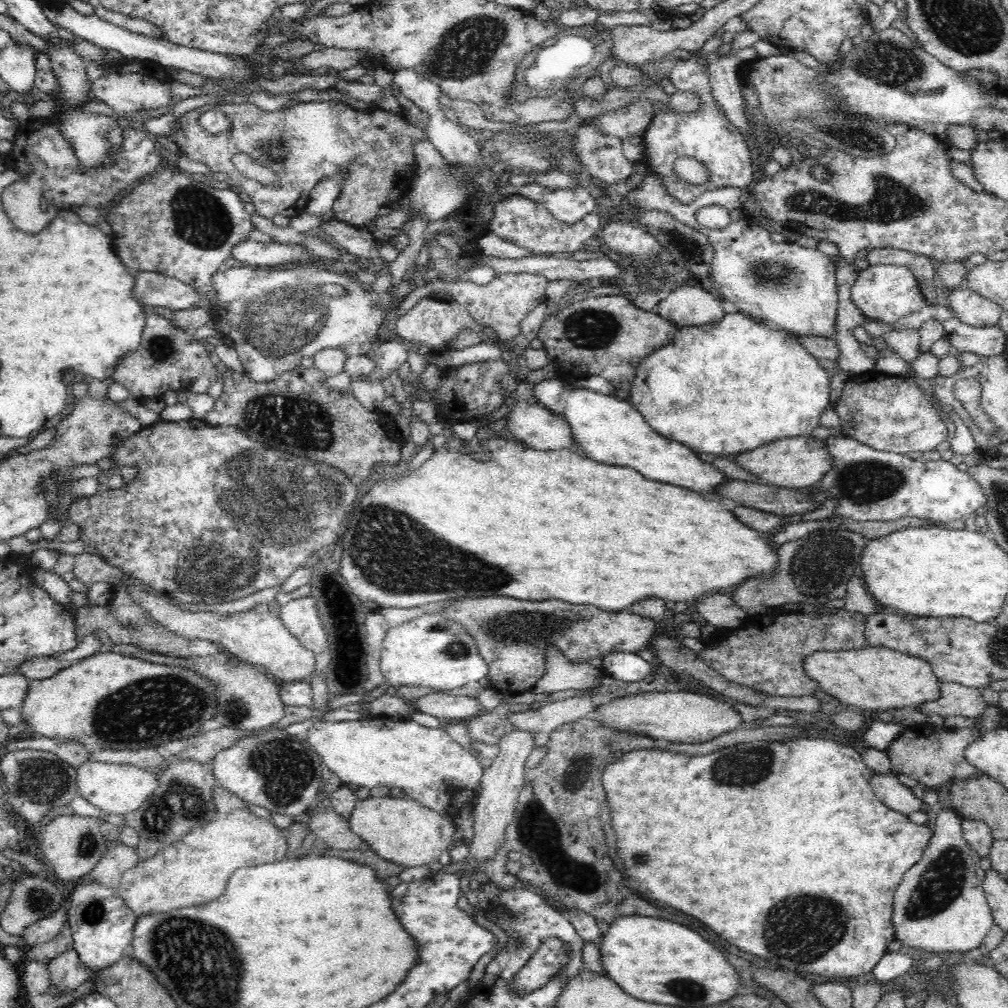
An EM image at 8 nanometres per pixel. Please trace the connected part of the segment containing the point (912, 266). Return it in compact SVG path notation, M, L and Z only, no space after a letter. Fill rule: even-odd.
M895 248L870 249L866 256L862 258L870 265L893 262L894 264L909 268L919 280L919 284L923 284L922 294L927 304L936 303L934 285L937 284L937 274L936 267L932 264L931 258L922 255L922 253L898 250Z

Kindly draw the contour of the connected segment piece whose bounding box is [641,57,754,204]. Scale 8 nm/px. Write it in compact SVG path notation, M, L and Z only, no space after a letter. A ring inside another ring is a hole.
M695 57L677 64L670 74L671 83L679 92L692 92L700 99L698 108L692 112L672 113L660 110L656 112L650 125L647 126L642 141L644 141L644 160L649 176L658 176L668 194L674 195L680 202L688 204L696 200L702 192L714 190L722 186L737 186L751 190L754 180L752 156L750 147L742 139L739 131L727 120L717 101L713 97L708 69L696 63ZM680 156L691 156L701 160L710 171L710 178L699 185L691 185L680 179L674 173L674 160Z

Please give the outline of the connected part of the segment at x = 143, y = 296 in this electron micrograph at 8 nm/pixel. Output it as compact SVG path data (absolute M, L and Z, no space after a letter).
M140 271L135 277L133 294L142 305L179 311L204 303L194 287L162 272Z

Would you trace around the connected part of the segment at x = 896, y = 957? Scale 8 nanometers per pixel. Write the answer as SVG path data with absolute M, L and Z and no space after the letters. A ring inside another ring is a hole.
M898 951L887 952L875 964L867 976L860 976L860 978L864 981L886 984L895 978L912 975L912 970L916 969L912 961L910 956L900 954Z

